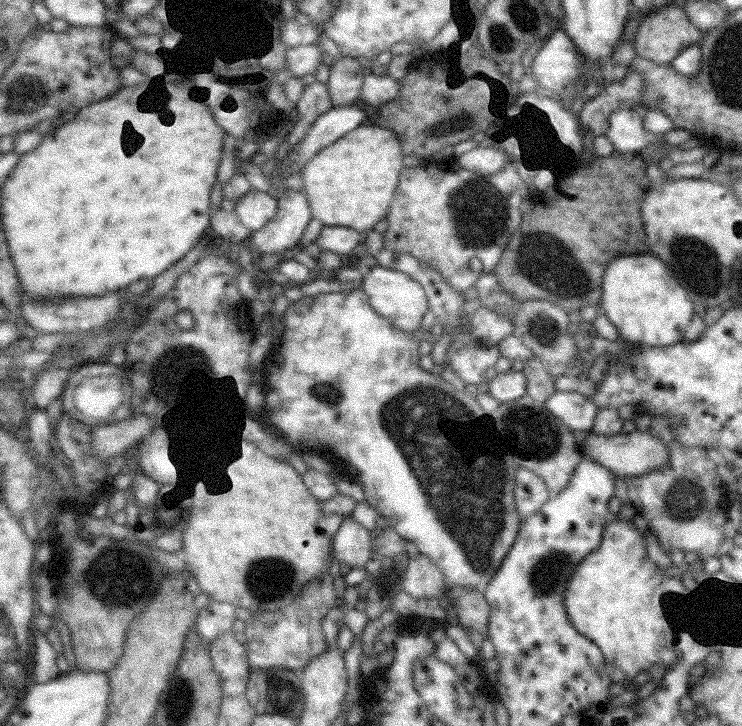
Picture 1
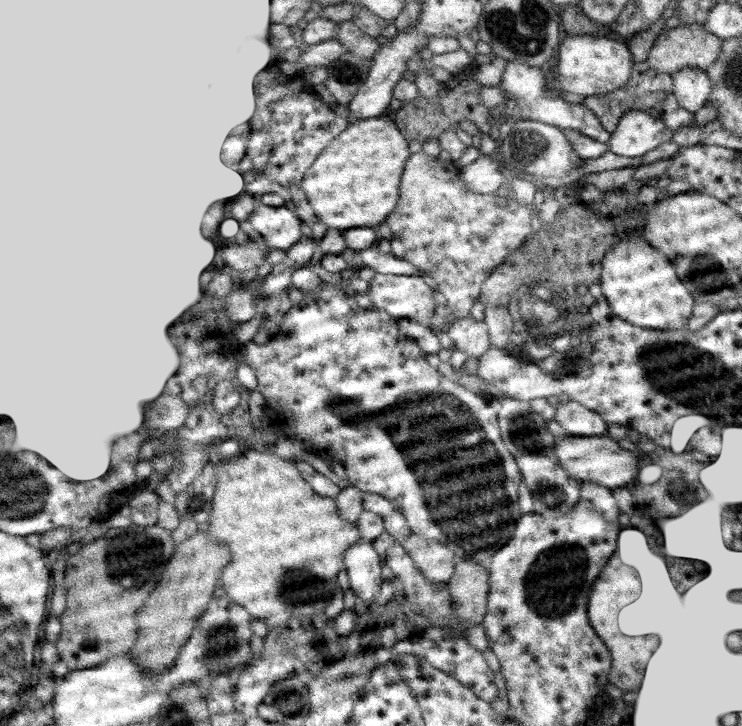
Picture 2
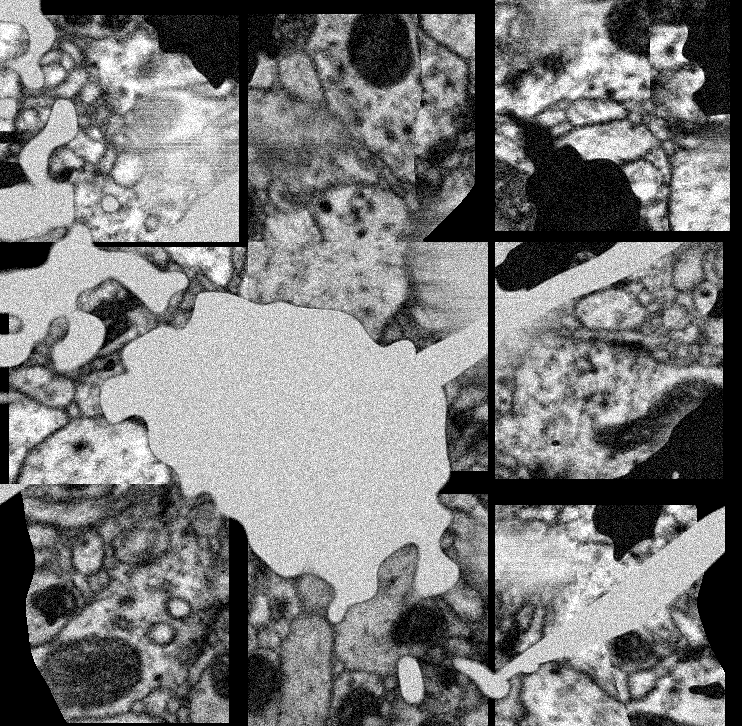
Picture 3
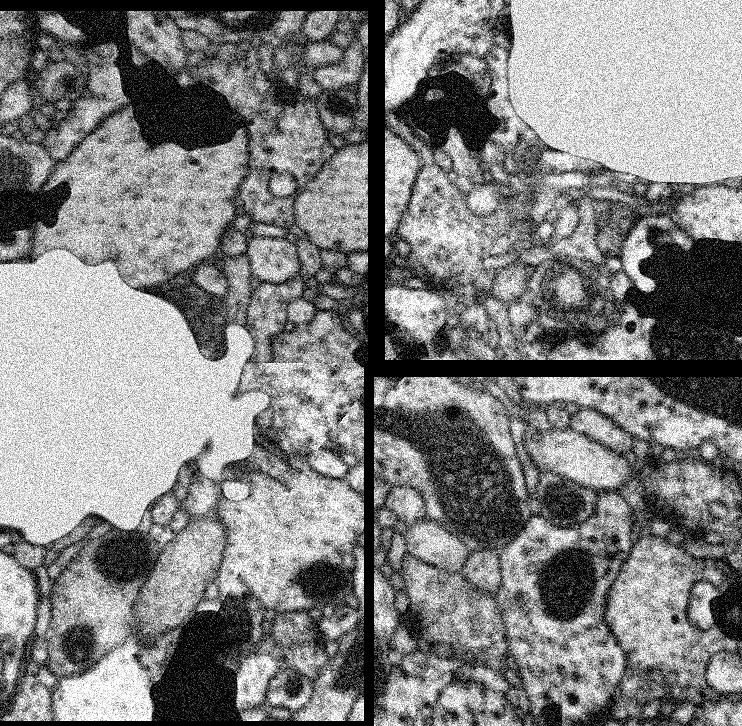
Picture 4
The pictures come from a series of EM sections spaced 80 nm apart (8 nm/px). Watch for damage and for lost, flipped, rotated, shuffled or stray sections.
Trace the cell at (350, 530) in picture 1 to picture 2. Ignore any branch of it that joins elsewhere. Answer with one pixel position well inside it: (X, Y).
(363, 564)

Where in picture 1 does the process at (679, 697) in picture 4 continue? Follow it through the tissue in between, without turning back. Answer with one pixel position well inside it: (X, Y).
(616, 599)

